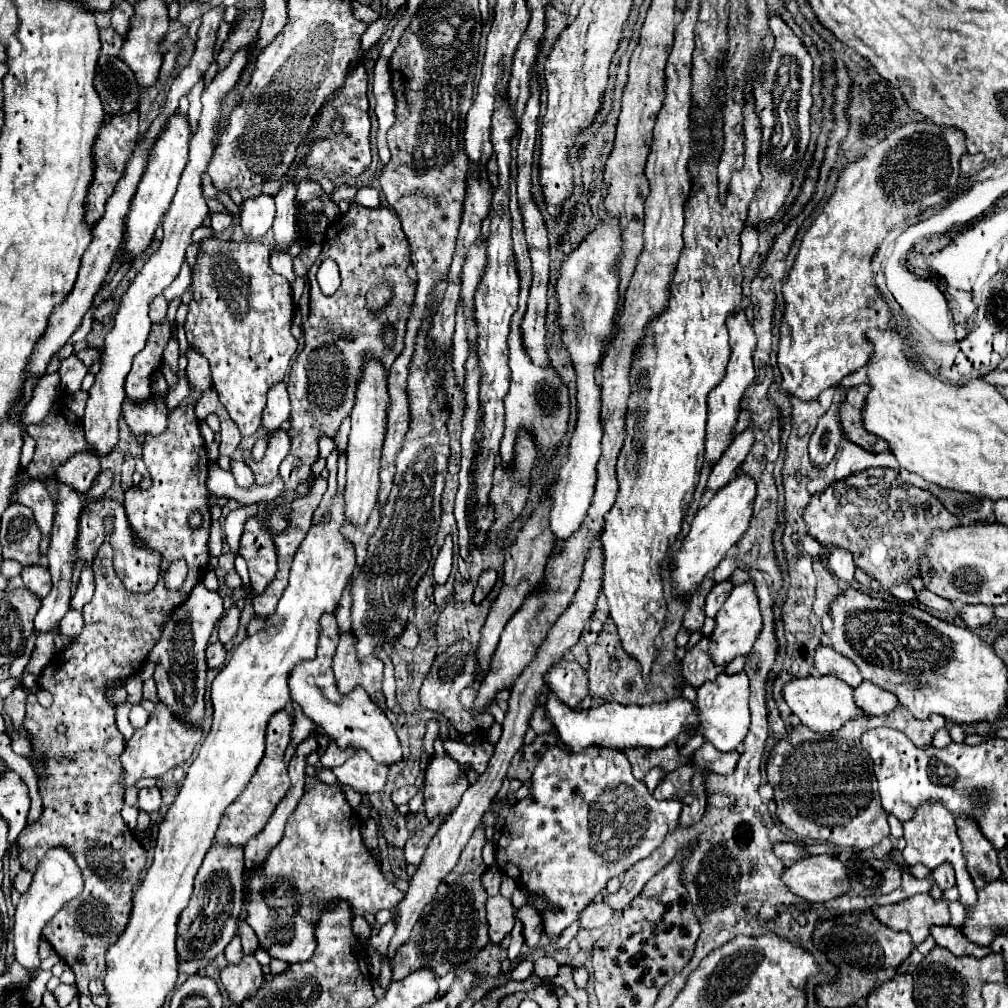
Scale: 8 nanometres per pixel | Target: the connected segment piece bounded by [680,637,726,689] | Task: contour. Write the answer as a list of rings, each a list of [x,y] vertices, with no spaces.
[[[702,637],[690,651],[686,651],[686,657],[680,663],[684,679],[696,689],[704,681],[714,681],[716,675],[726,669],[726,665],[712,665],[712,657],[708,657],[708,641],[710,637]]]

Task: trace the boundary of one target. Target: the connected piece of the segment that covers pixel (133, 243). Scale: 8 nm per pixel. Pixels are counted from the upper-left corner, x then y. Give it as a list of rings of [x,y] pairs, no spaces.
[[[174,115],[170,117],[168,125],[164,127],[164,133],[158,137],[156,145],[152,147],[150,151],[150,157],[148,157],[148,167],[138,183],[138,189],[136,189],[136,195],[130,203],[130,211],[126,215],[126,221],[124,221],[124,251],[122,251],[122,261],[120,263],[126,263],[128,259],[136,259],[140,257],[152,243],[154,239],[154,231],[156,227],[160,225],[164,213],[168,211],[168,205],[176,193],[176,187],[178,187],[178,181],[180,181],[180,175],[186,167],[186,161],[188,161],[188,143],[190,143],[190,127],[188,127],[188,119],[182,117],[182,115]]]

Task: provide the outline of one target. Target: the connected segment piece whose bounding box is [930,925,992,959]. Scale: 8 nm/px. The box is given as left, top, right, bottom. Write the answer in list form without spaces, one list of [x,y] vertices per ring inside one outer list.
[[[952,925],[932,927],[930,935],[934,937],[934,941],[936,941],[940,947],[950,949],[954,955],[972,955],[972,957],[976,957],[976,959],[982,959],[982,957],[986,957],[988,953],[992,953],[990,947],[972,945],[972,941],[968,941],[968,939],[964,937],[964,933],[962,933],[958,927],[952,927]]]

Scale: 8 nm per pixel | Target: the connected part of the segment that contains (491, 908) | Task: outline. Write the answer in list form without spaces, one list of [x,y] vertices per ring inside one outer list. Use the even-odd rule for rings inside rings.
[[[494,895],[486,903],[486,919],[490,927],[490,941],[500,943],[514,927],[514,907],[510,899]]]

